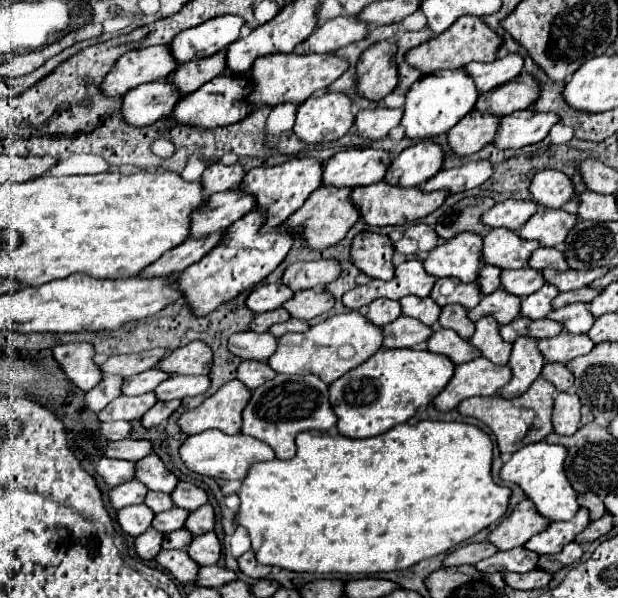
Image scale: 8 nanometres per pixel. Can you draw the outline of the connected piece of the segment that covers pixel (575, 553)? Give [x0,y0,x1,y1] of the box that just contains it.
[550,542,584,566]

